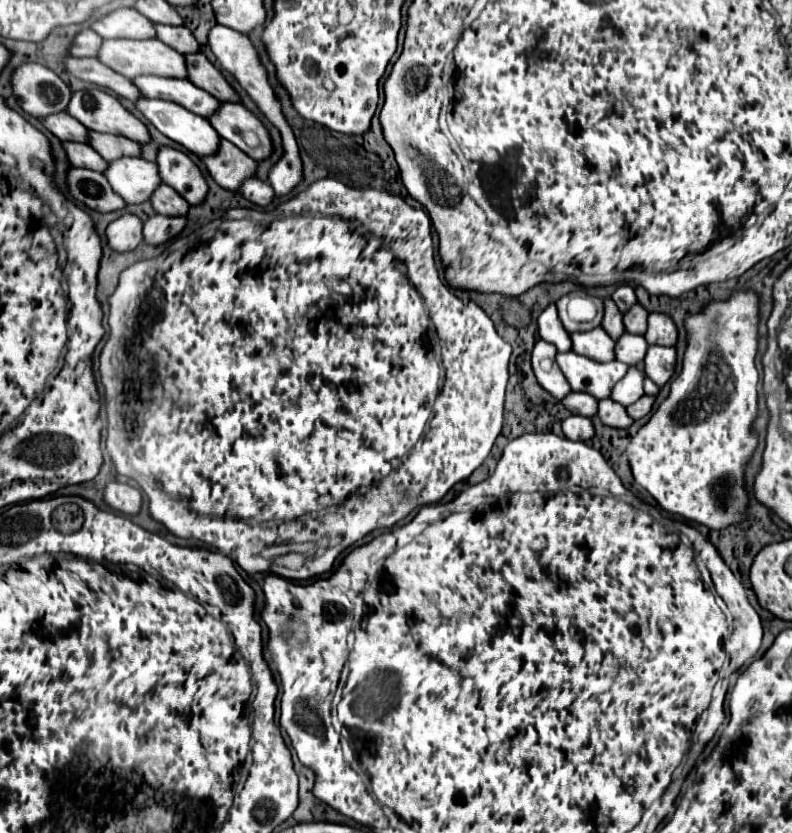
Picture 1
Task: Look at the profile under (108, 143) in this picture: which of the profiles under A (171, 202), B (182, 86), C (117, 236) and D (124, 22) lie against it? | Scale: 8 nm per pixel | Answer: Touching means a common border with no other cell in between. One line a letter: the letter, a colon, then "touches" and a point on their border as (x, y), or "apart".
A: apart
B: apart
C: apart
D: apart

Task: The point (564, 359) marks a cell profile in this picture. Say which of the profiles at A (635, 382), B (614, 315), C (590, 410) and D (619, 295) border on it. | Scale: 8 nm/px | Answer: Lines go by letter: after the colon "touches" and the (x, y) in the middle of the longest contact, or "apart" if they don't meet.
A: touches (618, 380)
B: apart
C: touches (587, 394)
D: apart

